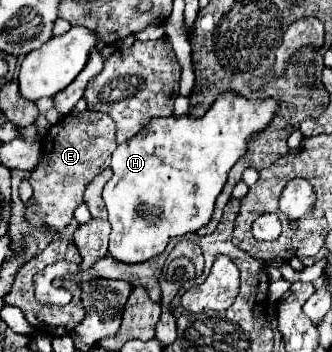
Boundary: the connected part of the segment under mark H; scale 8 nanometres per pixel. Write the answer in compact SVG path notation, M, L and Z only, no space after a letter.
M225 92L203 118L155 118L135 138L119 144L111 160L113 178L103 190L111 218L111 258L139 264L163 254L173 236L207 226L213 218L215 200L227 182L227 172L245 154L247 142L265 130L275 110L277 102L271 98L251 102Z

